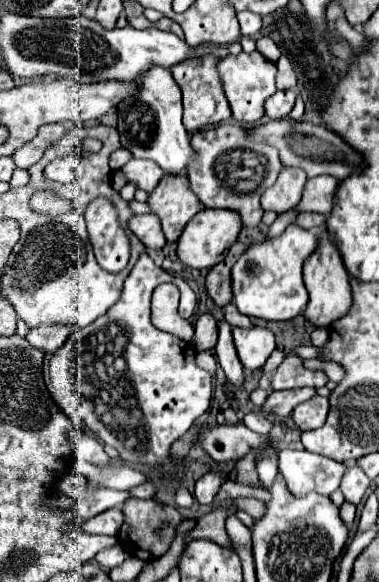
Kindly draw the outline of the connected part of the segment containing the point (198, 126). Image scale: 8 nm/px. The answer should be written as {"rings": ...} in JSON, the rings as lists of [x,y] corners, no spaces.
{"rings":[[[202,56],[202,58],[190,58],[184,64],[176,64],[172,68],[172,76],[176,84],[182,90],[184,98],[184,126],[188,132],[202,130],[210,124],[220,122],[232,122],[232,112],[228,106],[228,100],[222,92],[222,84],[216,72],[216,58],[214,56]]]}

